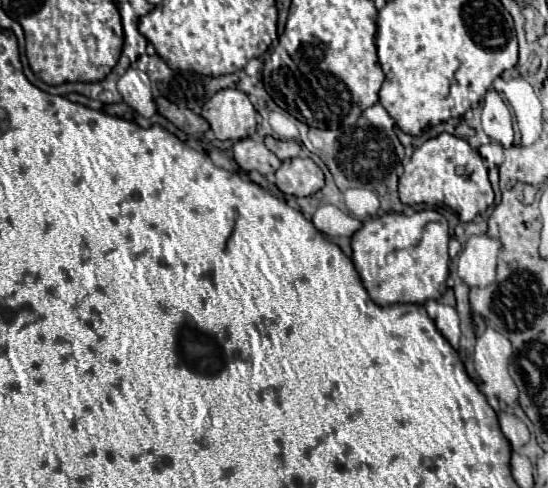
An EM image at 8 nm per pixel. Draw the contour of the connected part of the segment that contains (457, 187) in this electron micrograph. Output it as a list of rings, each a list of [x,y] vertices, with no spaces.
[[[443,132],[421,144],[413,156],[403,162],[403,168],[405,172],[399,178],[399,200],[403,204],[445,204],[459,214],[461,222],[471,222],[493,204],[493,188],[481,154],[453,134]]]

